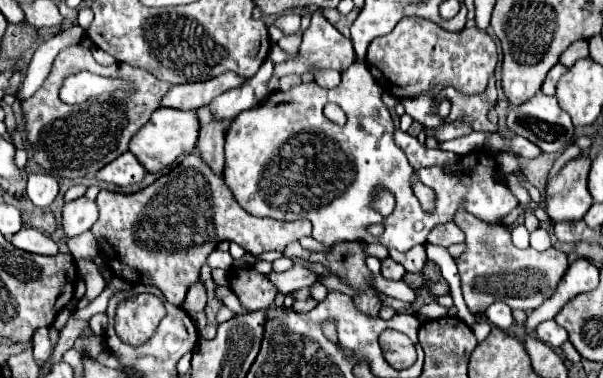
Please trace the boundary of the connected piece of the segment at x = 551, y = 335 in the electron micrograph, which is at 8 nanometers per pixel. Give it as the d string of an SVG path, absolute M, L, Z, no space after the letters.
M554 319L540 323L540 325L536 327L536 335L538 335L540 341L544 341L544 343L548 343L548 345L552 345L552 347L560 347L564 341L568 341L566 331L564 331Z

